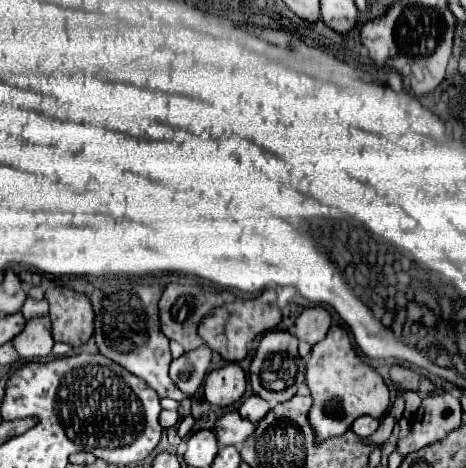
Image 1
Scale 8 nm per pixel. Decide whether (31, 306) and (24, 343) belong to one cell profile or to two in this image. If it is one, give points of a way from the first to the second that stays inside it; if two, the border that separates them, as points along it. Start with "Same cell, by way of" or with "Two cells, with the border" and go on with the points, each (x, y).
Two cells, with the border (26, 321), (48, 316)

